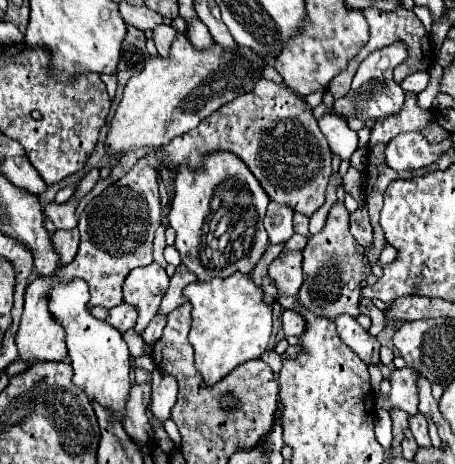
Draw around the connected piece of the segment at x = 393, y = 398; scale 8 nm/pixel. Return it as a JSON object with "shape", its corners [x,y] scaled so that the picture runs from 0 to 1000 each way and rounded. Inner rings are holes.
{"shape":[[[881,793],[864,797],[855,810],[859,823],[859,845],[855,849],[829,849],[829,879],[855,884],[855,879],[877,879],[886,888],[916,892],[916,815],[921,802],[908,793]]]}

